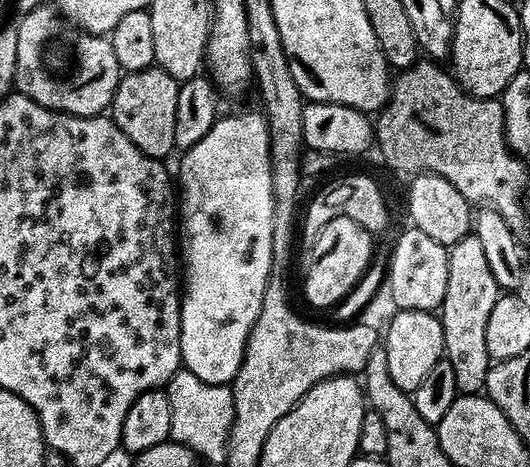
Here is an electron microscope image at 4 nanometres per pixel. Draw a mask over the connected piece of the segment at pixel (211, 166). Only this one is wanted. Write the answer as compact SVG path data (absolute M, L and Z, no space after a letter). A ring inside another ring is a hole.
M259 111L256 112L238 112L234 116L224 116L221 115L219 119L217 119L216 124L212 129L208 131L206 134L206 138L202 138L193 148L187 149L183 153L184 161L180 164L180 184L178 180L178 216L182 221L182 232L184 228L184 240L182 236L182 260L184 260L188 265L183 265L182 268L182 299L180 302L180 359L182 361L183 367L192 371L194 374L198 376L198 378L202 379L204 383L208 384L222 384L222 385L231 385L233 381L236 379L236 375L238 374L238 370L242 366L242 358L244 357L244 348L248 344L248 335L250 334L250 330L254 326L254 322L258 318L258 314L260 313L260 307L262 306L262 298L264 297L264 291L266 290L266 286L268 285L268 281L270 277L273 275L274 269L274 261L272 258L272 226L274 224L274 200L275 196L272 193L272 137L270 135L270 129L268 127L267 119Z

